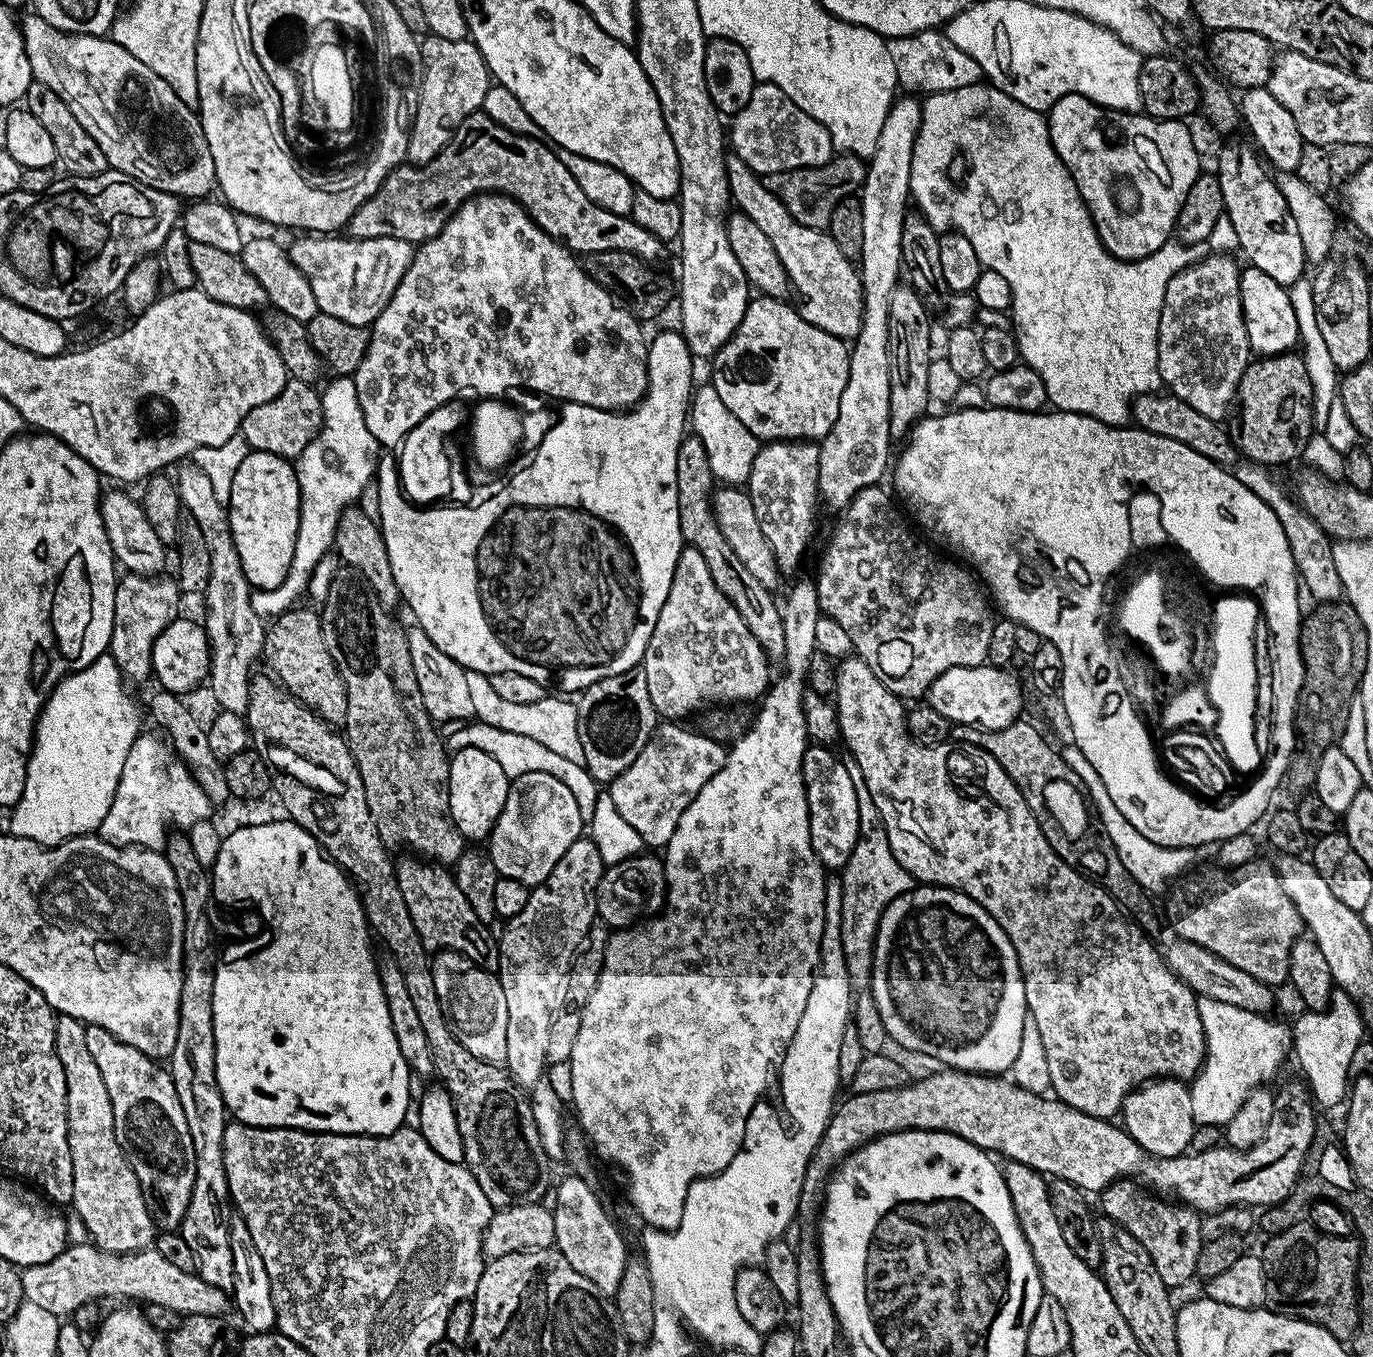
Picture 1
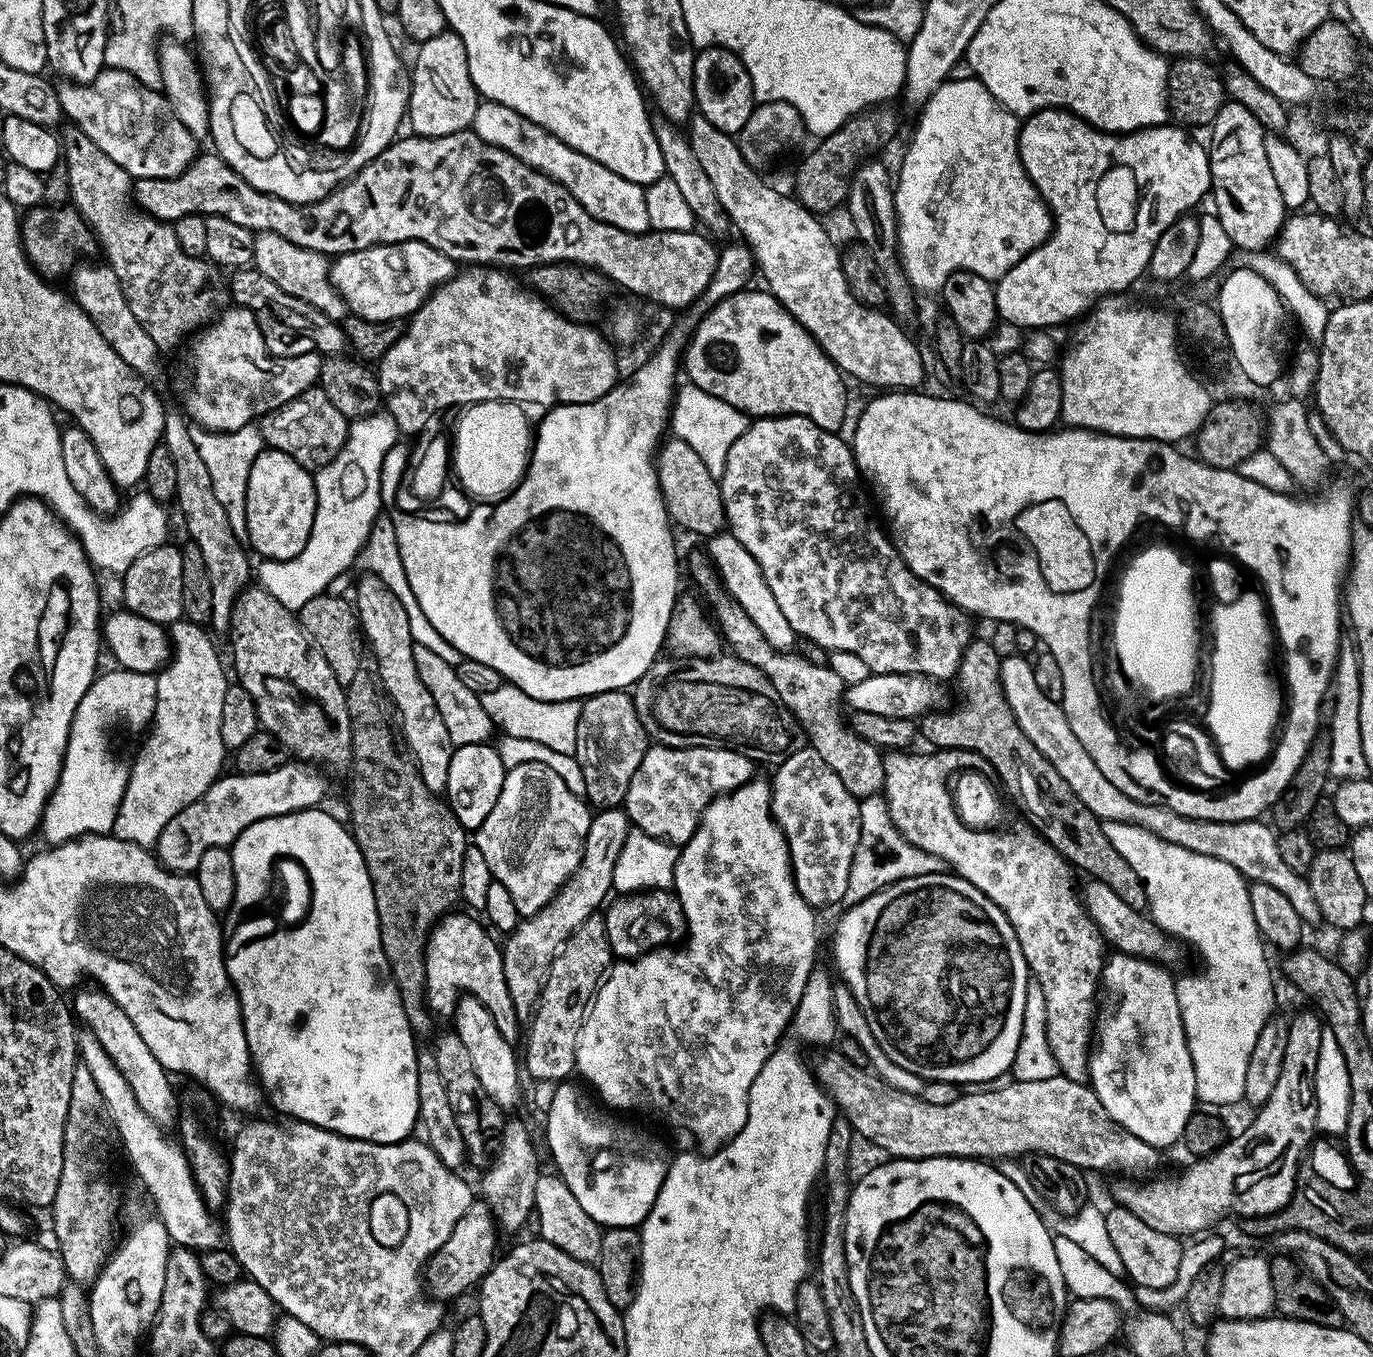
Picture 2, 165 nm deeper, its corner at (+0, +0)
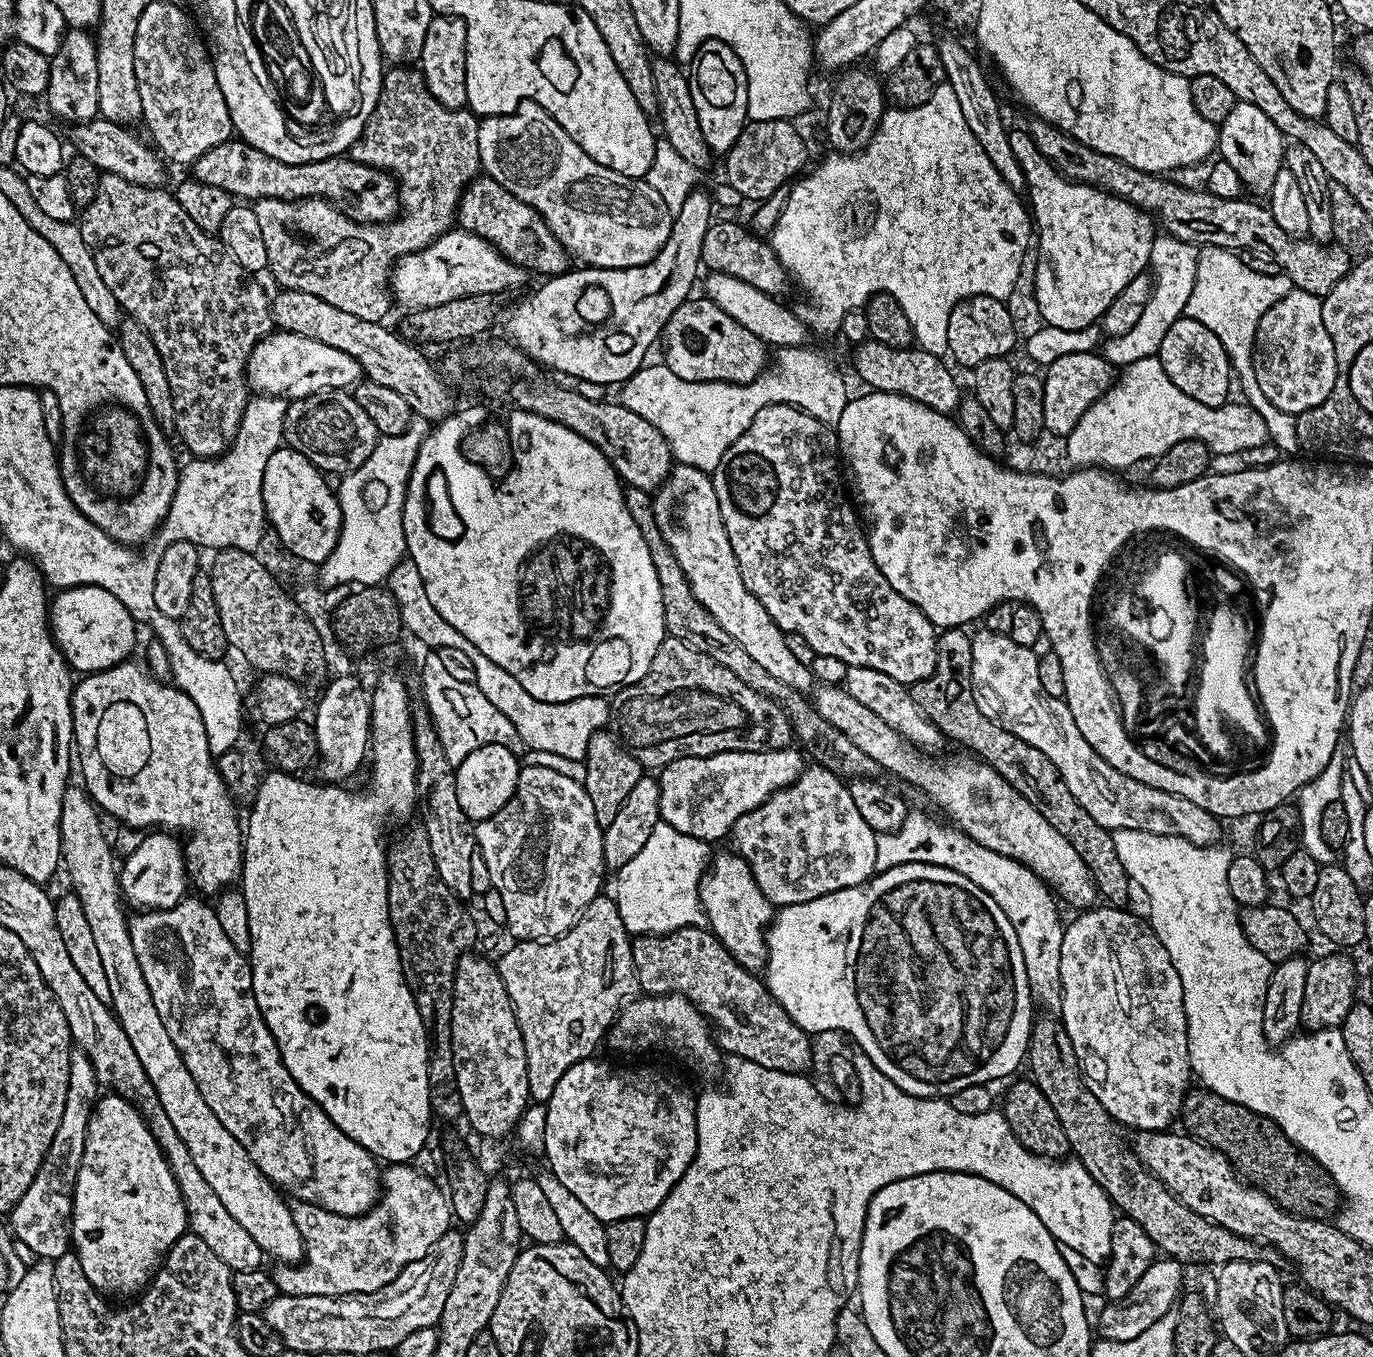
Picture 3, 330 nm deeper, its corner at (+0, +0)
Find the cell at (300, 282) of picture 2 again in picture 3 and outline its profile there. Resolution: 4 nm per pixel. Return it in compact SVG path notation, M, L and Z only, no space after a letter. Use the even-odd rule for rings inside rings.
M392 66L387 70L389 72L385 74L381 84L379 81L378 91L375 93L374 114L370 114L364 133L350 150L350 156L359 164L392 173L400 190L402 215L395 220L389 220L387 224L360 224L350 219L347 211L341 210L335 204L329 204L326 200L304 200L304 212L286 206L286 200L278 198L257 200L254 204L262 239L266 242L267 271L272 272L273 278L280 283L279 287L306 290L306 294L315 294L322 298L322 302L330 302L330 306L338 306L338 310L346 310L346 314L354 314L354 318L362 318L366 322L381 322L385 319L384 315L394 308L394 300L390 295L390 277L397 260L406 254L428 248L442 233L449 231L457 223L460 195L482 172L478 154L480 120L476 113L467 107L442 106L442 102L438 102L438 98L430 94L423 72L415 67ZM294 214L304 214L304 218L300 216L302 228L310 226L310 232L316 234L316 238L326 238L324 244L318 246L318 254L322 256L314 256L314 252L310 250L302 250L290 236L284 234L284 220L294 220ZM340 238L352 240L348 240L346 244L336 244L336 240Z

